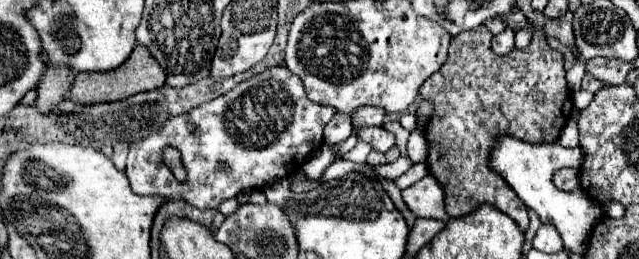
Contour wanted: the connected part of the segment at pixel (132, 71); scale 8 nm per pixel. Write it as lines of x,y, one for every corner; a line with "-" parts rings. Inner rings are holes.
137,45
133,49
133,53
129,55
129,59
113,69
113,71
105,71
105,73
77,73
73,87
71,87
71,95
69,99
73,103
81,103
81,105
91,105
91,103
105,103
105,101
119,101
119,99
127,99
135,93
141,91
151,91
151,89
159,89
165,83
165,71
161,71
161,65
157,63
157,59
153,59
153,55
149,55
147,47

